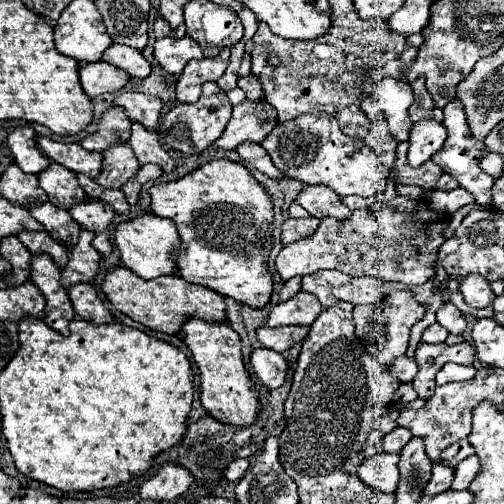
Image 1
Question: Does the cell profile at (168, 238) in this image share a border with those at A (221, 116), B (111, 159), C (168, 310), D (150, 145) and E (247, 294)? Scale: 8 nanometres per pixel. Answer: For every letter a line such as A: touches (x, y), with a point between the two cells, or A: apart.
A: apart
B: apart
C: touches (143, 277)
D: apart
E: touches (176, 230)

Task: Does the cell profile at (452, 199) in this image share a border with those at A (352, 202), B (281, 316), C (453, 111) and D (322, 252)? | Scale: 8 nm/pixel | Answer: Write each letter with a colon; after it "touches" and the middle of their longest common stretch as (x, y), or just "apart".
A: apart
B: apart
C: touches (468, 191)
D: touches (434, 211)

